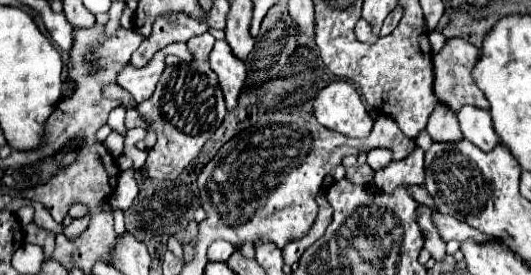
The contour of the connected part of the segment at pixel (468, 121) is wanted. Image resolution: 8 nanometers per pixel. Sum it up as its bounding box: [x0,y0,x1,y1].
[458,105,498,151]

